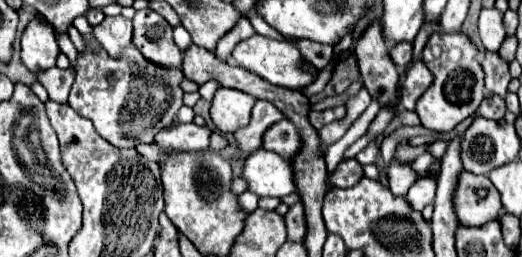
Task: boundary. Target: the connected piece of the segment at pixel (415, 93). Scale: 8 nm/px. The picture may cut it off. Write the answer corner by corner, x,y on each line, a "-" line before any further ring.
416,61
414,65
408,67
400,87
400,103
404,105
406,111
414,111
416,101
422,97
422,93
428,89
430,83
432,83
432,73
424,67
422,61

